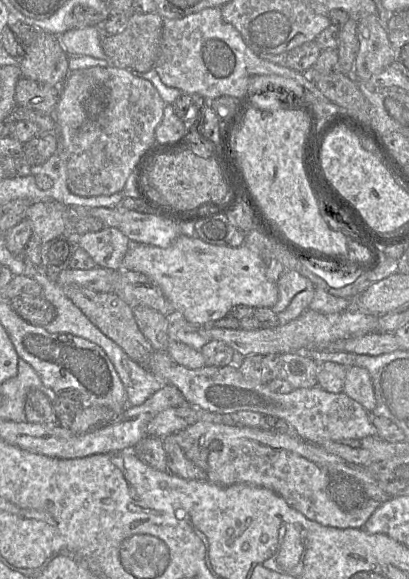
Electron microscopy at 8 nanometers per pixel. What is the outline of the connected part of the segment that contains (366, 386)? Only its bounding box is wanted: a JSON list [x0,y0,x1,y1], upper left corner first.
[344,366,376,412]

